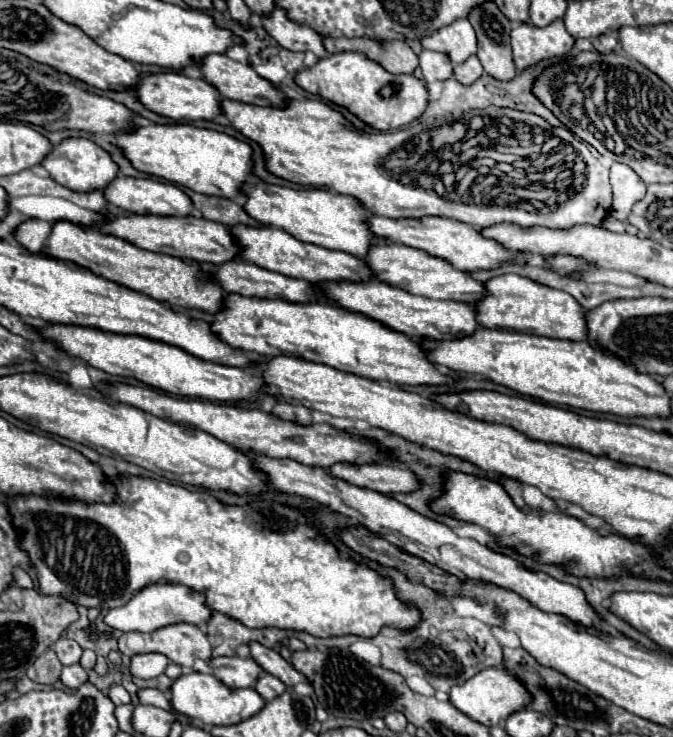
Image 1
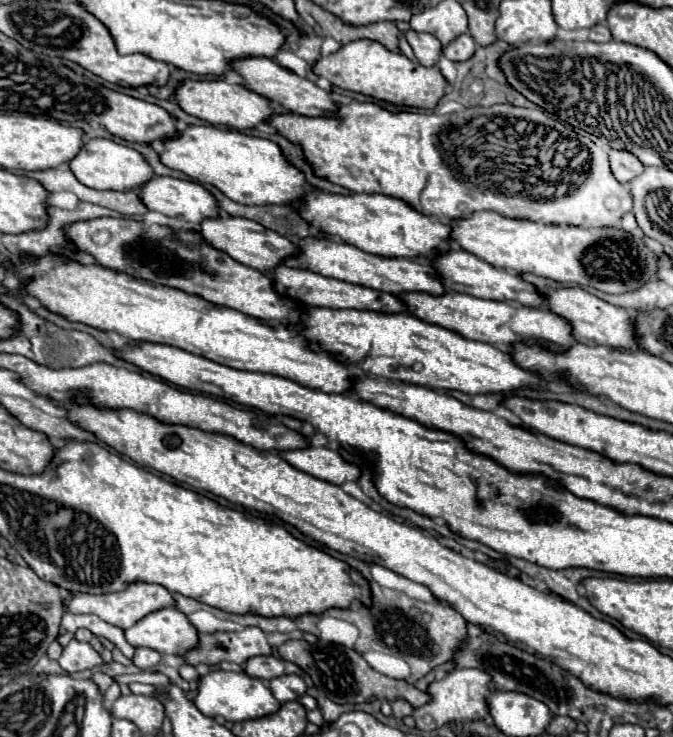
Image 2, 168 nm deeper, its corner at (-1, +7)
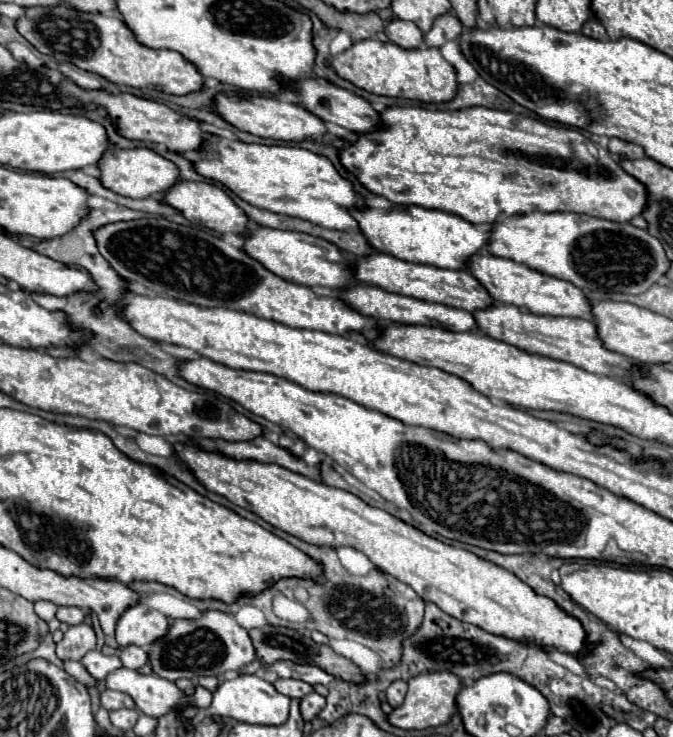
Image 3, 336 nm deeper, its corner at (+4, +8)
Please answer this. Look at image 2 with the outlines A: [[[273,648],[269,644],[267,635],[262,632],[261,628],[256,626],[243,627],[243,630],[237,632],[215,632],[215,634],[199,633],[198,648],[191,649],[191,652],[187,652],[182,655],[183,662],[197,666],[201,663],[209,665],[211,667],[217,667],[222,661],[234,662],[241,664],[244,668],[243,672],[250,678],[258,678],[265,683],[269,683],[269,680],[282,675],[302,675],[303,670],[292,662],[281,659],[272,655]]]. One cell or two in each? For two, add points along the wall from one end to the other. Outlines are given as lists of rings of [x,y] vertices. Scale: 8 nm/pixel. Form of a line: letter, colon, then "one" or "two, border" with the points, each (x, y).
A: two, border (271, 655), (251, 655), (242, 665)

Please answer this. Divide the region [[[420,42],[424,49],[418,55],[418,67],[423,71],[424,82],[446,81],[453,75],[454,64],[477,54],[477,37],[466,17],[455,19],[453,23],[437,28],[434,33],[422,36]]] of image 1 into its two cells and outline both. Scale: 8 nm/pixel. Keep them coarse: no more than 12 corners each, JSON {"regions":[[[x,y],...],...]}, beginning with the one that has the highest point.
{"regions":[[[466,17],[422,36],[424,49],[445,53],[454,64],[477,54]],[[423,49],[424,82],[446,81],[454,63],[445,53]]]}

